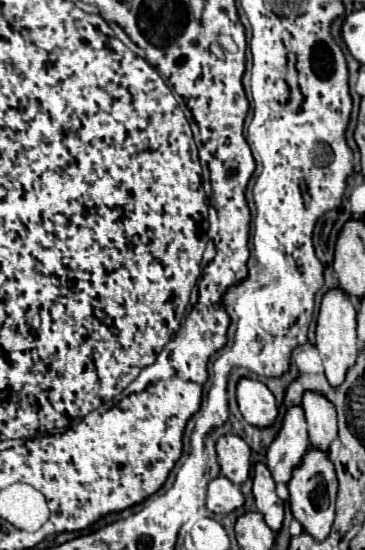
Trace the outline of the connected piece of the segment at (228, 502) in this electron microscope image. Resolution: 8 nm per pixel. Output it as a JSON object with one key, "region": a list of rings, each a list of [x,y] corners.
{"region":[[[217,477],[207,485],[207,509],[217,515],[229,515],[243,507],[245,497],[227,477]]]}

